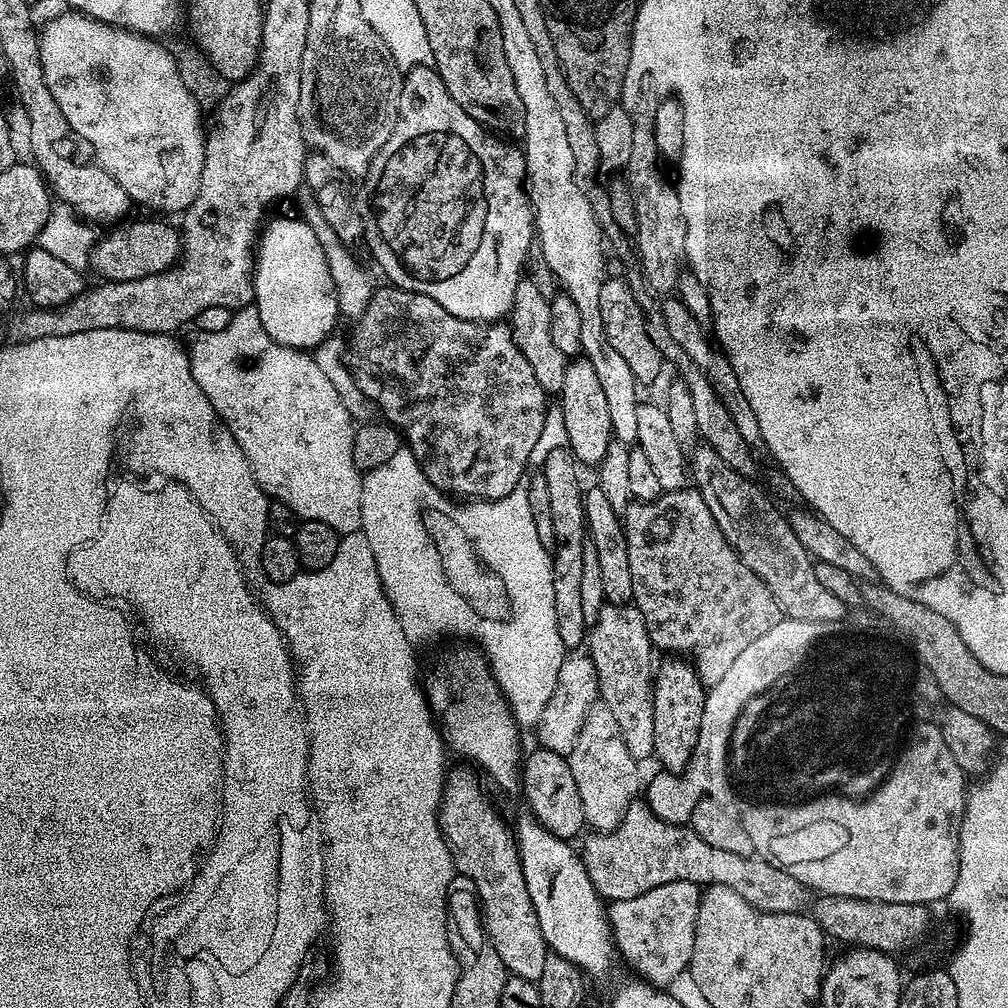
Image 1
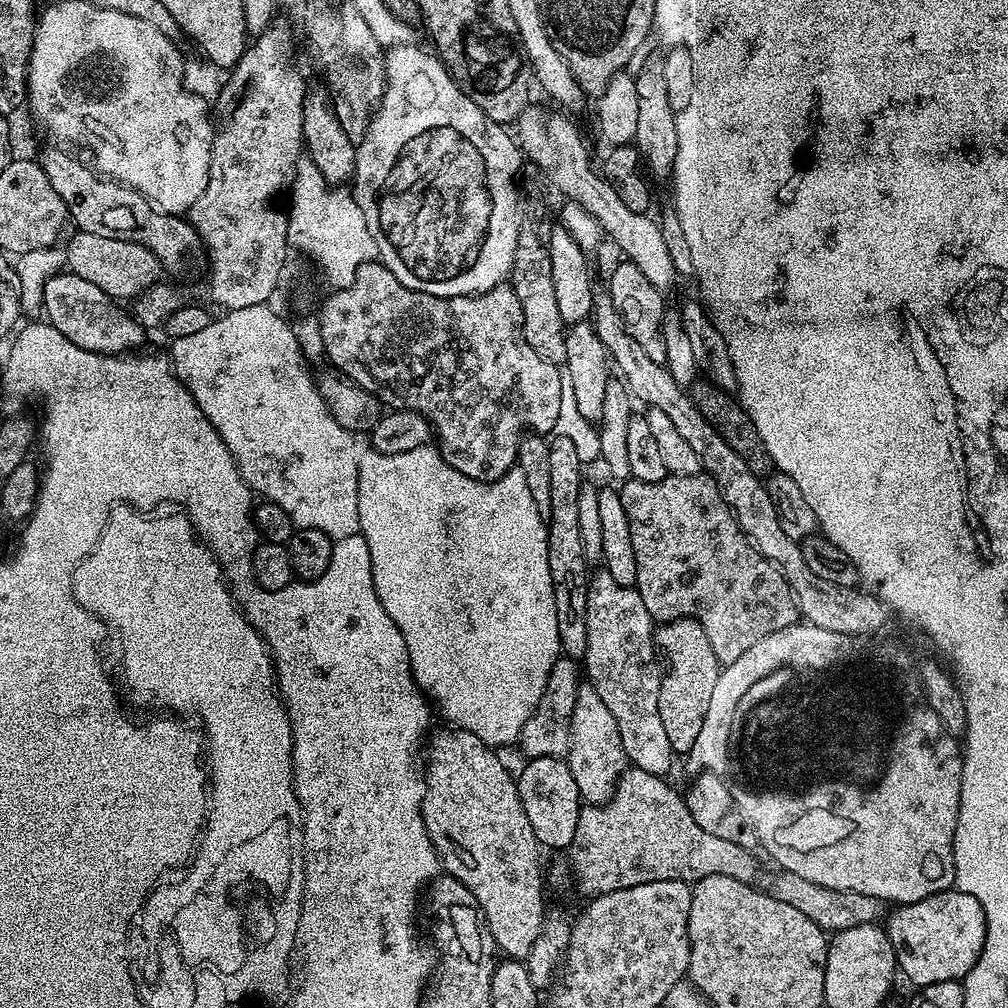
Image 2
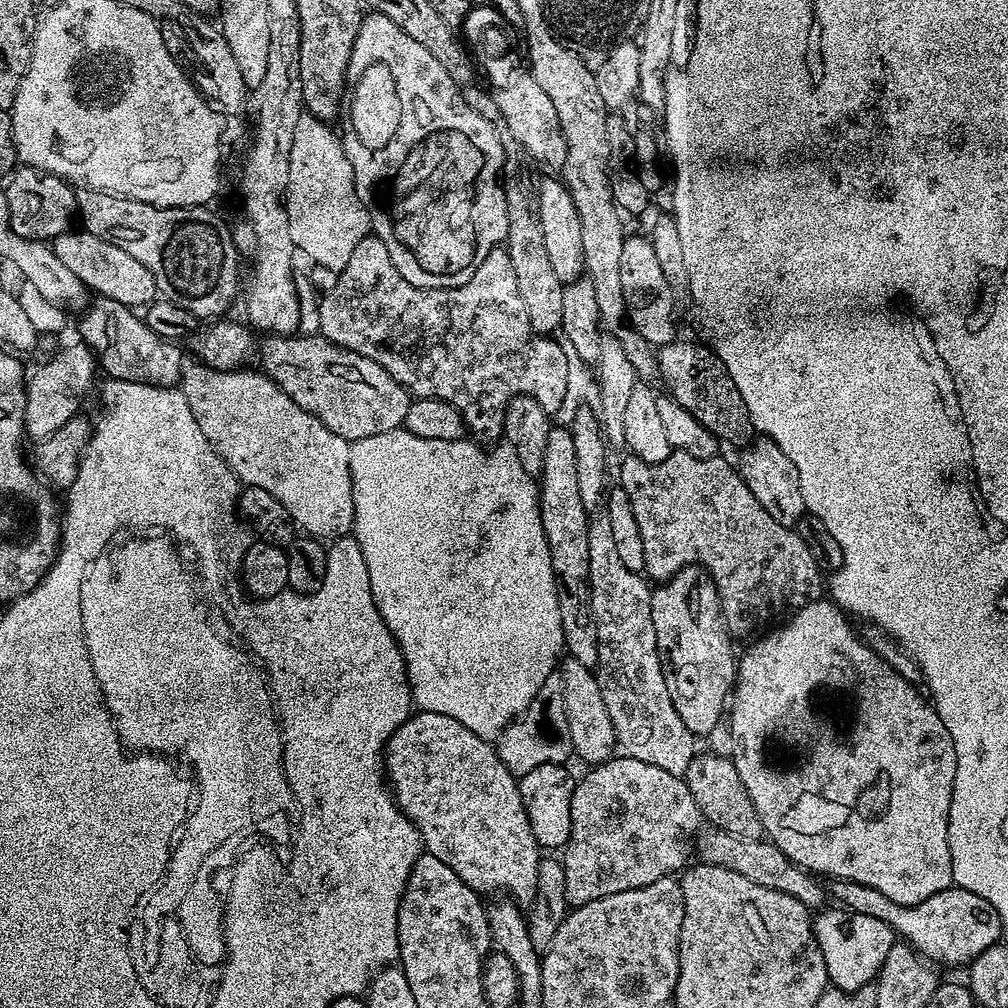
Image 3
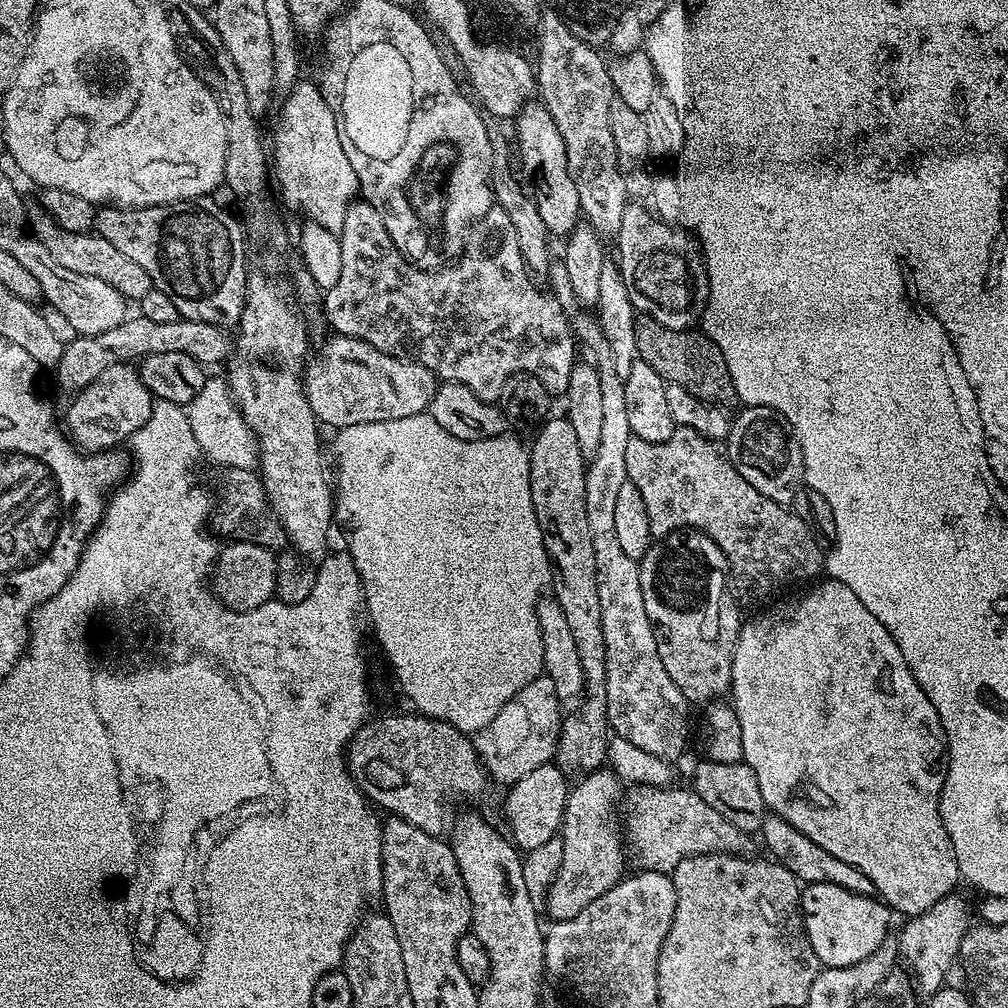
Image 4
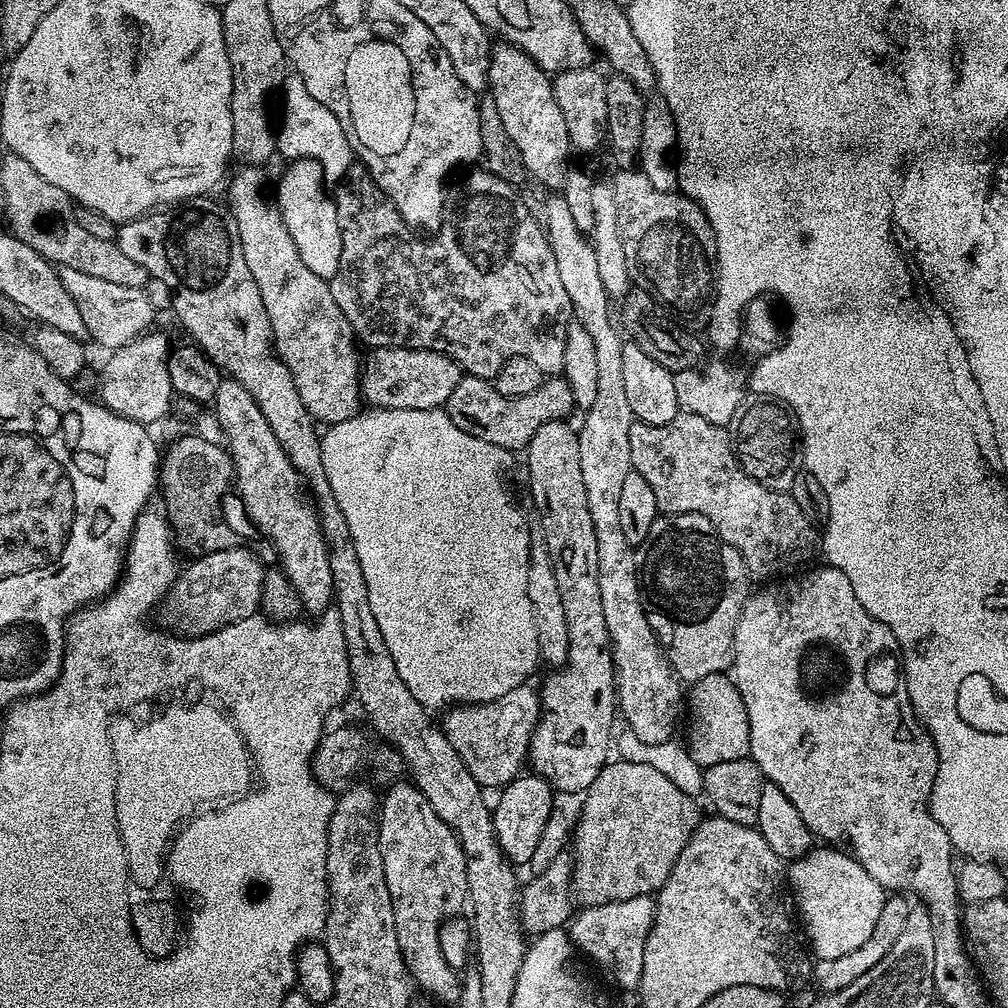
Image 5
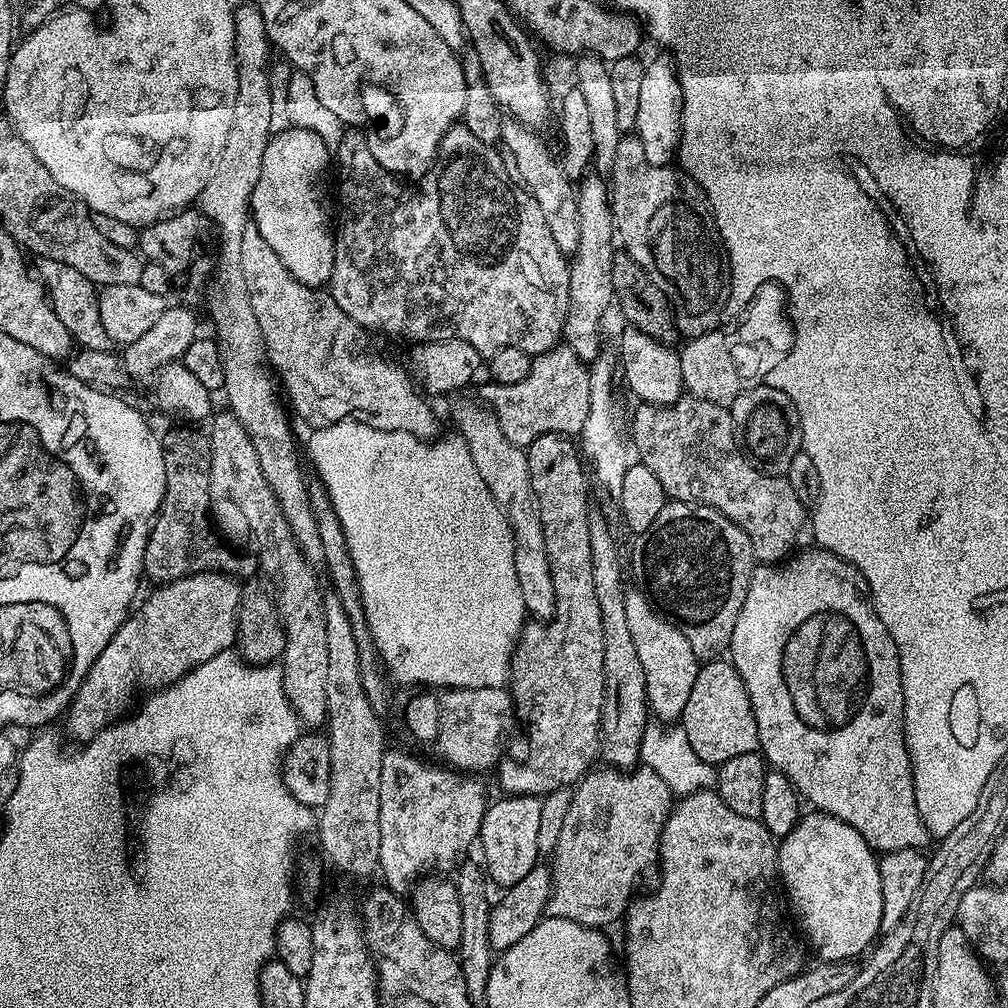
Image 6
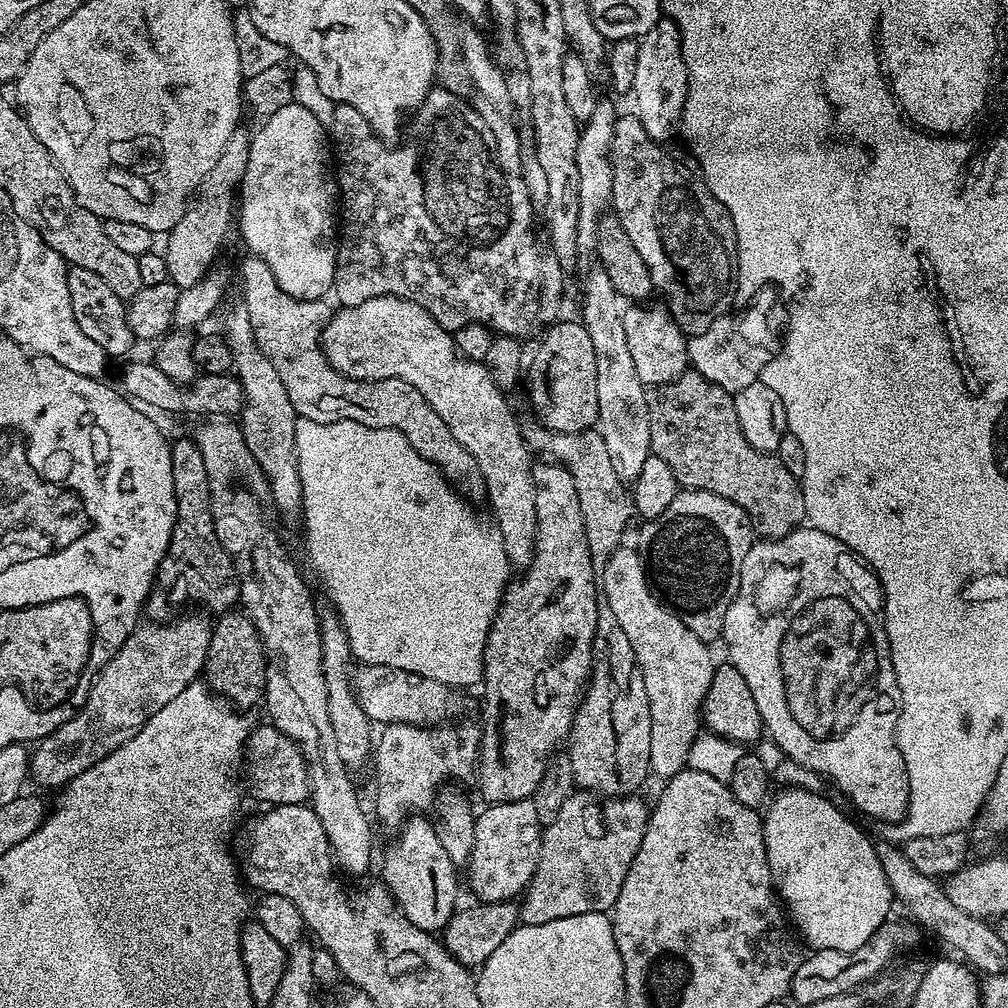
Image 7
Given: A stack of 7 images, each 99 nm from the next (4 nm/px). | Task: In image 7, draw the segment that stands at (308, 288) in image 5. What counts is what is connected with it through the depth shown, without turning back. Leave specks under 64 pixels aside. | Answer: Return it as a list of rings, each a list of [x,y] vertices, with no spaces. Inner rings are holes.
[[[251,254],[245,255],[245,260],[238,268],[238,276],[244,279],[244,300],[242,306],[250,318],[250,326],[254,326],[254,338],[262,354],[278,370],[278,378],[282,378],[282,386],[286,386],[286,395],[290,398],[290,406],[294,406],[297,417],[302,420],[313,420],[314,422],[330,422],[331,420],[353,420],[362,426],[371,428],[393,428],[404,435],[404,442],[408,448],[418,450],[426,462],[430,462],[440,473],[453,485],[461,489],[472,487],[479,489],[482,481],[480,478],[480,467],[474,462],[470,450],[450,434],[450,426],[434,414],[430,402],[410,386],[410,382],[402,382],[398,378],[386,378],[385,380],[355,380],[349,376],[343,376],[334,366],[328,364],[324,357],[324,350],[320,346],[320,334],[325,324],[332,319],[333,309],[328,308],[329,301],[323,300],[299,300],[290,298],[274,282],[274,274],[270,274],[270,266],[262,262],[262,258]]]

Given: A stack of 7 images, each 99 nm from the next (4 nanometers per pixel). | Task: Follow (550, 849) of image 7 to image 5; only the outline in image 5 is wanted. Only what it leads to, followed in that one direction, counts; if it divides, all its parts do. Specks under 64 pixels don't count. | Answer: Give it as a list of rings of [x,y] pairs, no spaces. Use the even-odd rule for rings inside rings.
[[[621,758],[605,764],[598,778],[594,778],[587,792],[583,793],[582,800],[584,805],[580,808],[580,817],[574,820],[570,852],[574,857],[572,895],[575,903],[584,908],[659,893],[666,878],[670,878],[670,870],[674,870],[674,862],[678,862],[678,854],[682,854],[686,842],[702,819],[700,808],[695,804],[697,801],[674,786],[661,771],[645,763]]]

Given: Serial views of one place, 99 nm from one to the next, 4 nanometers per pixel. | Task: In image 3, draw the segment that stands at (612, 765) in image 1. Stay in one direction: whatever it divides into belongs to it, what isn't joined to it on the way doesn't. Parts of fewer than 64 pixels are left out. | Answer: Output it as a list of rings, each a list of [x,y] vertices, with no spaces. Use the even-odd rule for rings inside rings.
[[[571,658],[559,661],[558,671],[562,678],[562,706],[566,706],[566,726],[570,730],[570,742],[573,753],[585,760],[585,765],[603,764],[613,755],[617,747],[614,725],[606,702],[602,699],[602,690],[596,681],[596,673],[589,665]]]

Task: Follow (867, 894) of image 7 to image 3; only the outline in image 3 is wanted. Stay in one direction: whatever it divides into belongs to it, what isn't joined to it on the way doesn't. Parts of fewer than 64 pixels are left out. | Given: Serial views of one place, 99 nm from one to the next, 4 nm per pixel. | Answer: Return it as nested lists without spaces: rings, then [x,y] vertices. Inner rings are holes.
[[[821,907],[815,913],[812,929],[814,938],[818,938],[818,950],[822,950],[822,962],[826,962],[829,985],[844,992],[857,992],[878,976],[880,967],[898,937],[889,924],[882,922],[882,918],[857,912],[849,915],[843,907],[828,907]]]

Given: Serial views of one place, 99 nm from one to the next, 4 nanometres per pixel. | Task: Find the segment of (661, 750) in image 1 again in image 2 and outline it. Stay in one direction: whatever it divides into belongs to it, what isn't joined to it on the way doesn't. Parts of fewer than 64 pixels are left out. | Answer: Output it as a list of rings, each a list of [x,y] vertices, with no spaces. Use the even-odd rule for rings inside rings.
[[[685,618],[661,623],[655,629],[656,651],[662,657],[662,675],[658,690],[658,714],[666,726],[673,753],[686,754],[694,746],[694,738],[702,731],[702,721],[713,696],[722,666],[710,646],[706,630],[696,620]]]

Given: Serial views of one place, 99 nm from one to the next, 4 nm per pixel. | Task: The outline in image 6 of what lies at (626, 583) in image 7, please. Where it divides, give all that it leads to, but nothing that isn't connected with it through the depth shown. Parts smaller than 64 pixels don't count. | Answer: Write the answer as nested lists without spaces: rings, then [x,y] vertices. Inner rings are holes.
[[[643,591],[631,592],[624,596],[624,609],[626,626],[630,626],[630,638],[634,638],[634,650],[638,650],[638,662],[642,662],[644,671],[643,695],[644,692],[648,695],[646,703],[657,721],[679,721],[690,690],[693,689],[694,680],[698,677],[701,661],[694,654],[694,650],[690,650],[690,642],[686,642],[686,636],[680,628],[671,619],[661,615]]]

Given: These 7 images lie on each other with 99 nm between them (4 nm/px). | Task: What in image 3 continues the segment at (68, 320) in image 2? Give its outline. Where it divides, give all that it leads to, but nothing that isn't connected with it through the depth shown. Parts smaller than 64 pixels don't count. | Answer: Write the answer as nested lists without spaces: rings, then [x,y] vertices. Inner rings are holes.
[[[97,297],[81,316],[78,322],[79,339],[96,353],[99,367],[109,379],[156,387],[175,387],[179,383],[184,361],[180,346],[154,334],[143,317],[133,309],[113,299]]]

